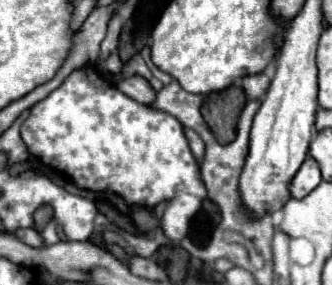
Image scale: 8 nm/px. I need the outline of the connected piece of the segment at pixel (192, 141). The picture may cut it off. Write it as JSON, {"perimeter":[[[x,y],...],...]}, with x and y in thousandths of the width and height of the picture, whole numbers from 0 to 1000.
{"perimeter":[[[575,449],[557,456],[557,477],[563,477],[563,491],[569,491],[569,512],[575,512],[575,533],[581,533],[593,575],[605,582],[611,547],[617,547],[617,505],[611,505],[611,491],[605,491],[605,484],[593,477],[593,463],[581,463]]]}

